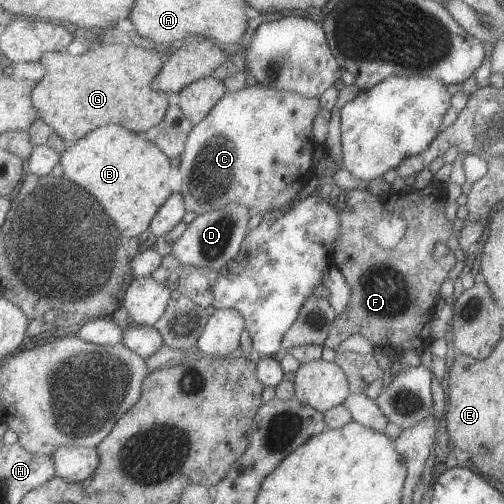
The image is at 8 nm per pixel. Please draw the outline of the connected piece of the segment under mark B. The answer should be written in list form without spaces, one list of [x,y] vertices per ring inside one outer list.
[[[111,124],[93,130],[91,134],[87,134],[87,138],[80,138],[75,144],[69,143],[67,150],[62,152],[60,164],[63,176],[91,190],[91,194],[99,198],[99,202],[121,229],[122,235],[127,238],[143,238],[149,232],[162,204],[174,193],[171,188],[171,176],[175,169],[171,167],[171,157],[167,156],[157,144],[147,140],[143,134],[129,132],[123,126]]]

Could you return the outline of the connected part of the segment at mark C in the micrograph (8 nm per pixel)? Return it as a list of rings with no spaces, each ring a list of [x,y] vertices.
[[[261,83],[234,93],[229,92],[203,122],[195,125],[181,156],[180,191],[185,197],[186,209],[204,215],[237,201],[247,205],[252,215],[262,214],[265,217],[271,212],[289,208],[291,202],[298,200],[293,198],[309,184],[314,167],[317,166],[320,147],[313,137],[313,122],[321,108],[319,97],[310,99],[299,93],[280,91]]]

